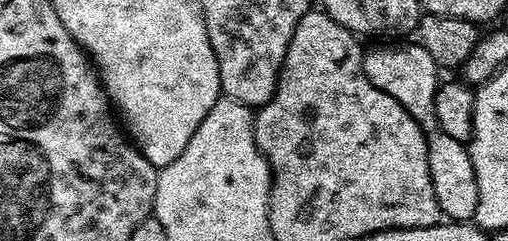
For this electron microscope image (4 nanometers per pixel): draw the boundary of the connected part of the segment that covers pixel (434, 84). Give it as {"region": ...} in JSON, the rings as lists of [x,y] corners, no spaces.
{"region":[[[402,41],[400,45],[376,45],[372,48],[368,47],[363,52],[362,57],[362,68],[364,69],[365,76],[368,77],[368,81],[371,81],[372,85],[380,89],[381,92],[388,93],[390,97],[392,97],[396,101],[400,101],[400,103],[404,106],[404,109],[409,111],[411,114],[419,113],[418,111],[426,111],[427,114],[432,115],[435,111],[435,95],[438,92],[440,86],[440,78],[438,79],[438,74],[440,74],[440,68],[438,63],[432,60],[432,55],[428,53],[426,49],[422,46],[422,44],[411,41],[411,43],[404,43],[408,41]]]}

